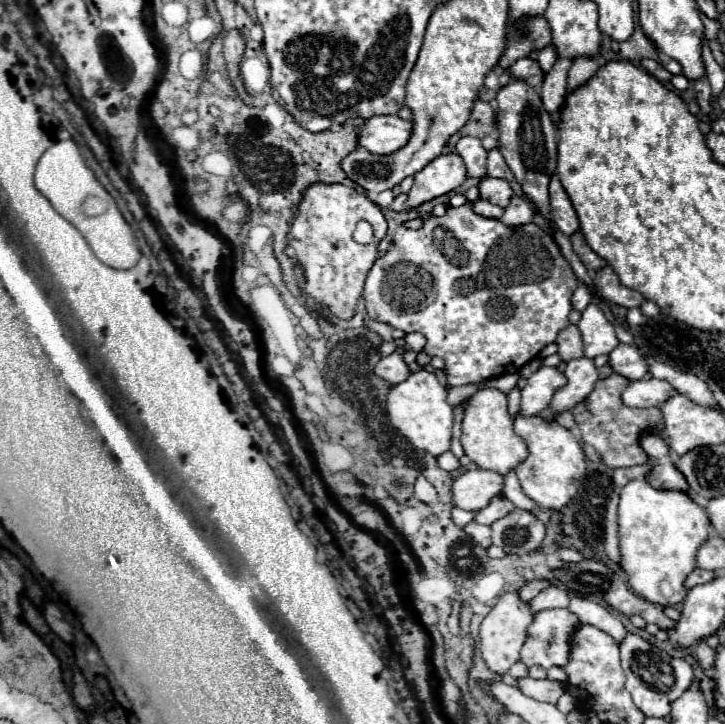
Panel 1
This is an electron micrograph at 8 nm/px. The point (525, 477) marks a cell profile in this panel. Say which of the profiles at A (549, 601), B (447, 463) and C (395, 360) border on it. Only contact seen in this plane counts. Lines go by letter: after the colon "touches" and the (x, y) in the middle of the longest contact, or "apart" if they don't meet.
A: apart
B: apart
C: apart

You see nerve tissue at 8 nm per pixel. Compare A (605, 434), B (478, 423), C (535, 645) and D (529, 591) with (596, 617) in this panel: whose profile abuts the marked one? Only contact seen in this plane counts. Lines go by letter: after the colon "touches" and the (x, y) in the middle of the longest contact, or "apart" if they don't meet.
A: apart
B: apart
C: touches (574, 614)
D: apart

